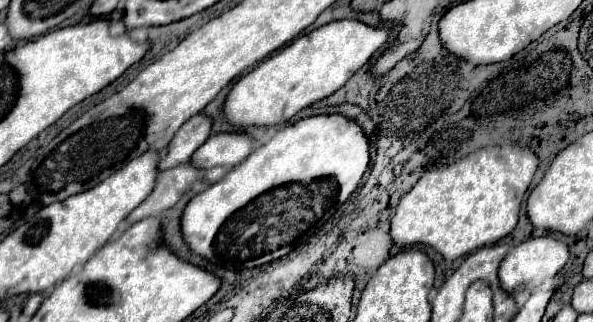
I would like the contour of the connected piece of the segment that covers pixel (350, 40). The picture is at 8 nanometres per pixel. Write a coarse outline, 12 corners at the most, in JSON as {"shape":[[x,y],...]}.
{"shape":[[329,22],[231,88],[225,118],[271,126],[337,92],[389,28]]}

